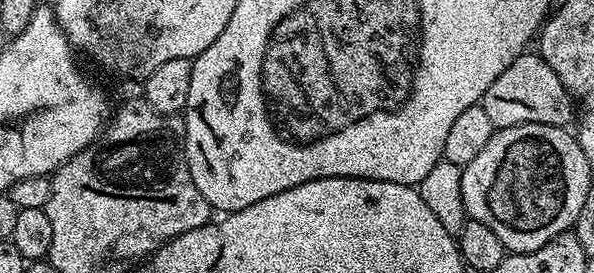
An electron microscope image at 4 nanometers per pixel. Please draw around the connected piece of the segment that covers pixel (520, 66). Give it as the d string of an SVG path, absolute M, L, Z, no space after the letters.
M534 52L521 54L512 60L512 64L508 64L508 68L496 76L492 88L484 92L481 105L499 130L520 124L548 124L566 128L576 118L576 103L564 88L560 76L556 76L546 61Z

